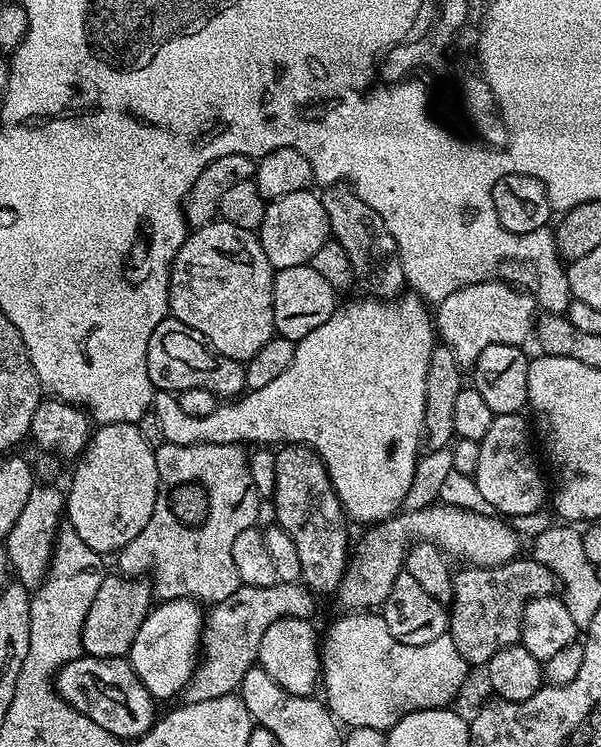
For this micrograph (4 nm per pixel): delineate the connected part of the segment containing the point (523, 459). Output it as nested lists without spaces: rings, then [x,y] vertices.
[[[519,412],[493,416],[486,438],[479,441],[478,466],[474,479],[483,498],[490,502],[496,514],[504,518],[534,514],[546,504],[544,476],[536,465],[532,453],[532,440],[528,437],[528,424]]]

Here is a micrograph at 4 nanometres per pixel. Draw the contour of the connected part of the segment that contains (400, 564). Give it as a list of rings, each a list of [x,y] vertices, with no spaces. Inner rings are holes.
[[[441,502],[413,512],[401,511],[392,519],[373,525],[365,532],[368,533],[361,538],[357,548],[355,545],[354,555],[349,559],[344,577],[340,579],[340,586],[334,593],[344,610],[376,610],[386,602],[394,582],[405,571],[404,558],[410,549],[408,536],[432,543],[453,561],[464,560],[460,562],[478,568],[509,564],[517,559],[519,552],[516,551],[522,543],[511,523],[505,522],[499,515],[483,516]]]

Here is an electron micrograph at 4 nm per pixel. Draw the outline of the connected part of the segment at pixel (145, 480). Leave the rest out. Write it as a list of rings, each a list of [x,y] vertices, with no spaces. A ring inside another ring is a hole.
[[[102,424],[93,431],[86,451],[75,464],[72,485],[66,488],[67,523],[76,531],[78,538],[90,546],[90,550],[101,554],[119,553],[121,548],[142,534],[142,526],[146,526],[146,522],[150,522],[150,514],[154,514],[158,466],[153,445],[146,442],[142,430],[135,424]]]

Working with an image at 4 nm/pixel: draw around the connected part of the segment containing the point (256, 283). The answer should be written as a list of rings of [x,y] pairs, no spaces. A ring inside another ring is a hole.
[[[211,220],[206,226],[189,231],[184,244],[172,263],[168,279],[168,310],[171,319],[190,326],[197,336],[203,338],[213,352],[246,362],[274,335],[274,310],[272,309],[272,278],[274,269],[262,250],[256,232],[242,230],[234,222]]]

